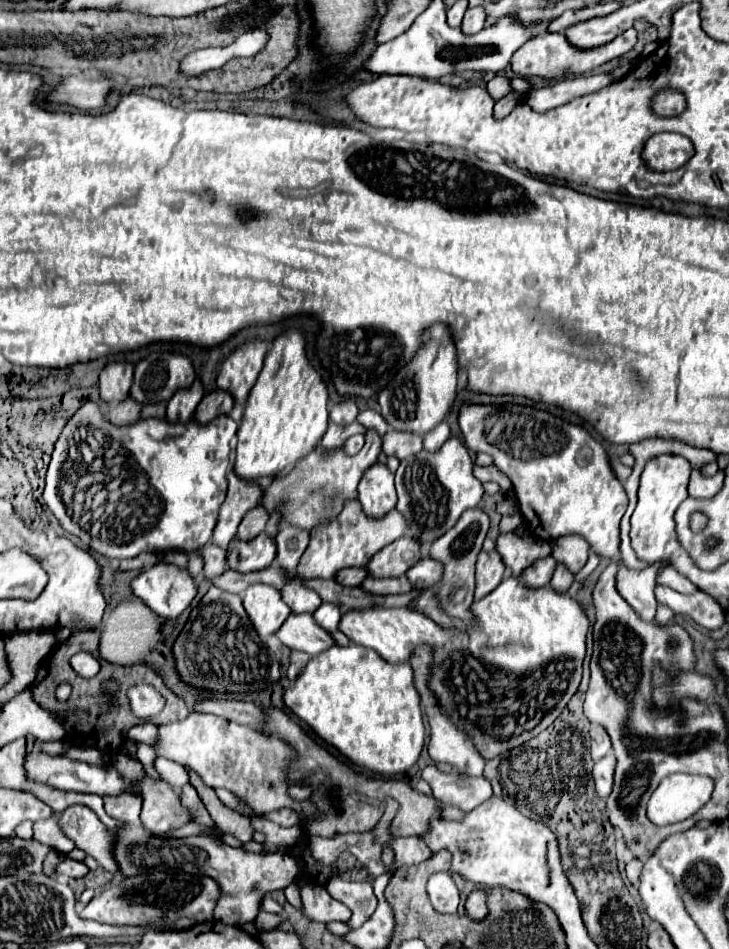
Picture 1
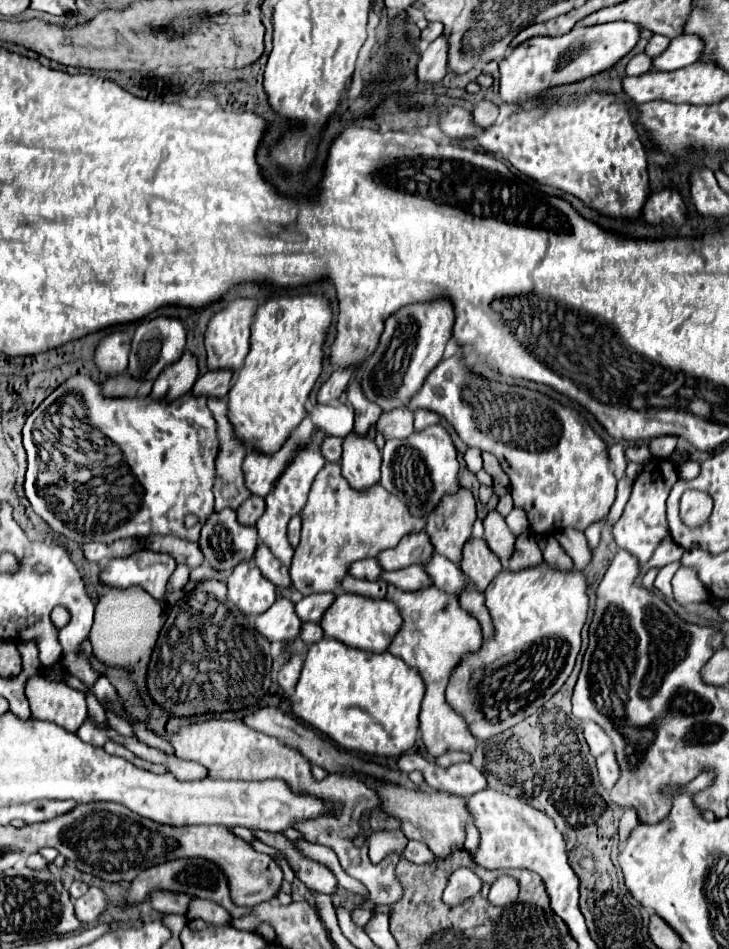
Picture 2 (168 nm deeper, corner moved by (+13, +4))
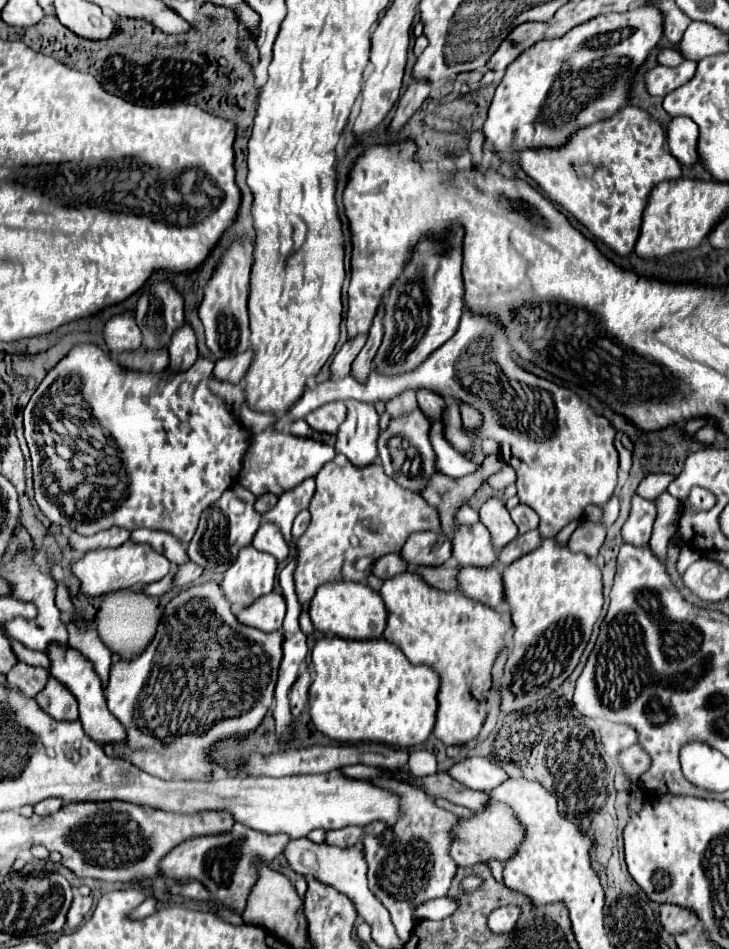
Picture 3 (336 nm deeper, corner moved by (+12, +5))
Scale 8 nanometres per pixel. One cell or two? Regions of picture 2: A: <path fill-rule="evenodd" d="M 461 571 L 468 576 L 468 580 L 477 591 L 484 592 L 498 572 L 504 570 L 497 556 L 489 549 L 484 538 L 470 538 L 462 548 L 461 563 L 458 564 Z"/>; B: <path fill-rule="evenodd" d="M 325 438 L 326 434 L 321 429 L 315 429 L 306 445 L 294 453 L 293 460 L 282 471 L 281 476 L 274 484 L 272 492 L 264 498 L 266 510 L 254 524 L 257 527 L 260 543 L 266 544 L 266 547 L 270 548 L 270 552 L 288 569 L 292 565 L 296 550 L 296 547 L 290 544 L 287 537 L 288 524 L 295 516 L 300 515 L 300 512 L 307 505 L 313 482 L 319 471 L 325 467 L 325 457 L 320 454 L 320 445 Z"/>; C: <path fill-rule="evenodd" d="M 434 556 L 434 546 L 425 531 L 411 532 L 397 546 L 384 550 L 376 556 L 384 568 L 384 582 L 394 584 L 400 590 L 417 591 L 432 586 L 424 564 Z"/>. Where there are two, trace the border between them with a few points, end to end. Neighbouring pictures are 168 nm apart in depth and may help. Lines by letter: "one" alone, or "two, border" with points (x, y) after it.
A: one
B: one
C: two, border (423, 565), (421, 563), (414, 563), (400, 569), (384, 571)

